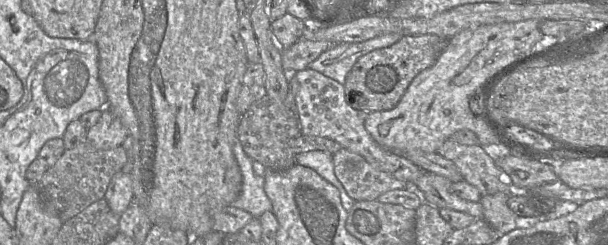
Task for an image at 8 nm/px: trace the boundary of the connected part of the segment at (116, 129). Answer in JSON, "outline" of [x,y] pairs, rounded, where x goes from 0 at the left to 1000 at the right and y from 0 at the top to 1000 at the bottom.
{"outline":[[[178,437],[168,445],[163,494],[143,535],[143,580],[166,612],[197,596],[209,563],[209,527]]]}

